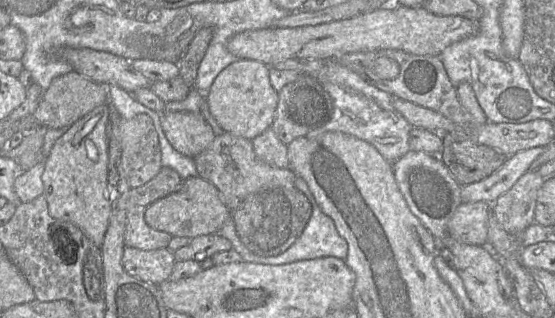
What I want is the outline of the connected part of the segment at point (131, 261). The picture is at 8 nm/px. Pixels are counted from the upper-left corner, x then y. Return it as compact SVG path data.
M125 246L122 257L122 265L129 275L156 286L169 279L175 262L173 252L166 248L140 250Z

